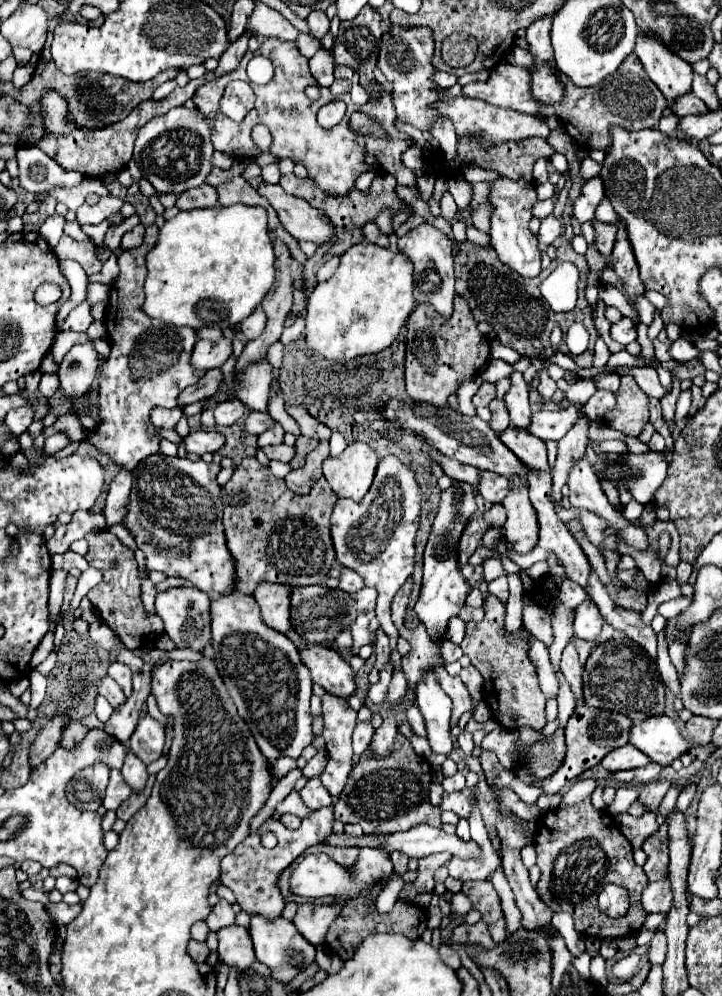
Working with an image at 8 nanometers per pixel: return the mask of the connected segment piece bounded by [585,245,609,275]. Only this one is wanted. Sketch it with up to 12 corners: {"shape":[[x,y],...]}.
{"shape":[[595,245],[587,249],[585,259],[593,271],[601,271],[609,265],[605,257],[595,251]]}

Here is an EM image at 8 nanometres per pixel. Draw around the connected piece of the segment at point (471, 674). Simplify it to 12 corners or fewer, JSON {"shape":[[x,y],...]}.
{"shape":[[469,665],[459,677],[467,685],[473,705],[483,697],[483,677]]}

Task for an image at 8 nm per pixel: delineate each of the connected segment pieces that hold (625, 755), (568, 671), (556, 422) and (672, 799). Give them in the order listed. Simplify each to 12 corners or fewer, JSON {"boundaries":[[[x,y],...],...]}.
{"boundaries":[[[631,745],[607,753],[607,771],[645,767],[651,759]],[[567,643],[561,671],[571,683],[575,699],[581,695],[581,665],[573,645]],[[579,409],[537,411],[529,433],[559,441],[579,419]],[[671,785],[659,806],[658,814],[666,818],[674,809],[680,786]]]}

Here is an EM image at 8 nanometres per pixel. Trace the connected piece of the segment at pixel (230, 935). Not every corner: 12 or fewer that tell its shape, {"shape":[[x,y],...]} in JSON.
{"shape":[[239,925],[217,931],[219,957],[239,973],[253,961],[249,931]]}

